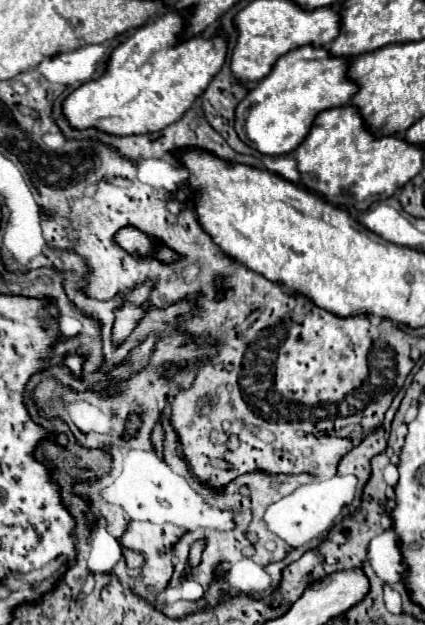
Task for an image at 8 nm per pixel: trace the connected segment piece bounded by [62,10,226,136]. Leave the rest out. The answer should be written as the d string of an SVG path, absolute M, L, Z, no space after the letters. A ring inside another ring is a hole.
M168 10L148 26L142 26L128 40L120 42L100 78L84 82L62 102L62 114L70 128L96 128L114 136L152 134L174 124L202 96L214 74L226 60L226 38L194 36L178 42L184 30L180 12Z

